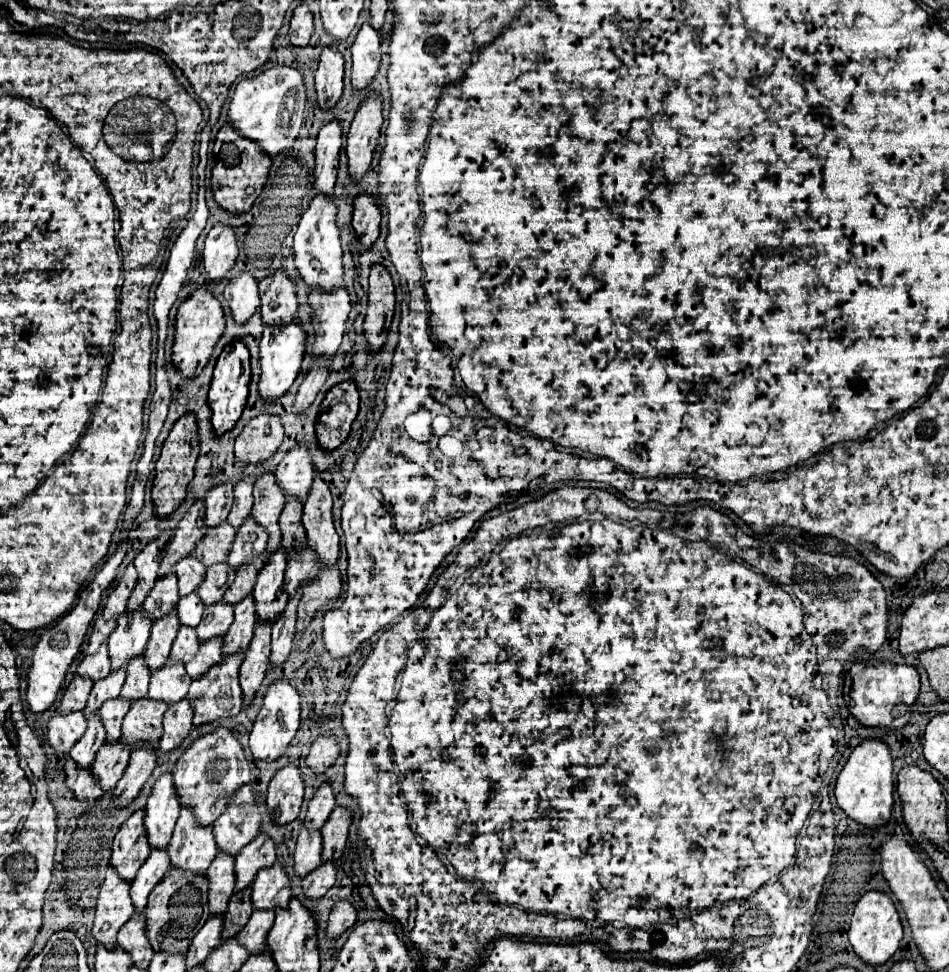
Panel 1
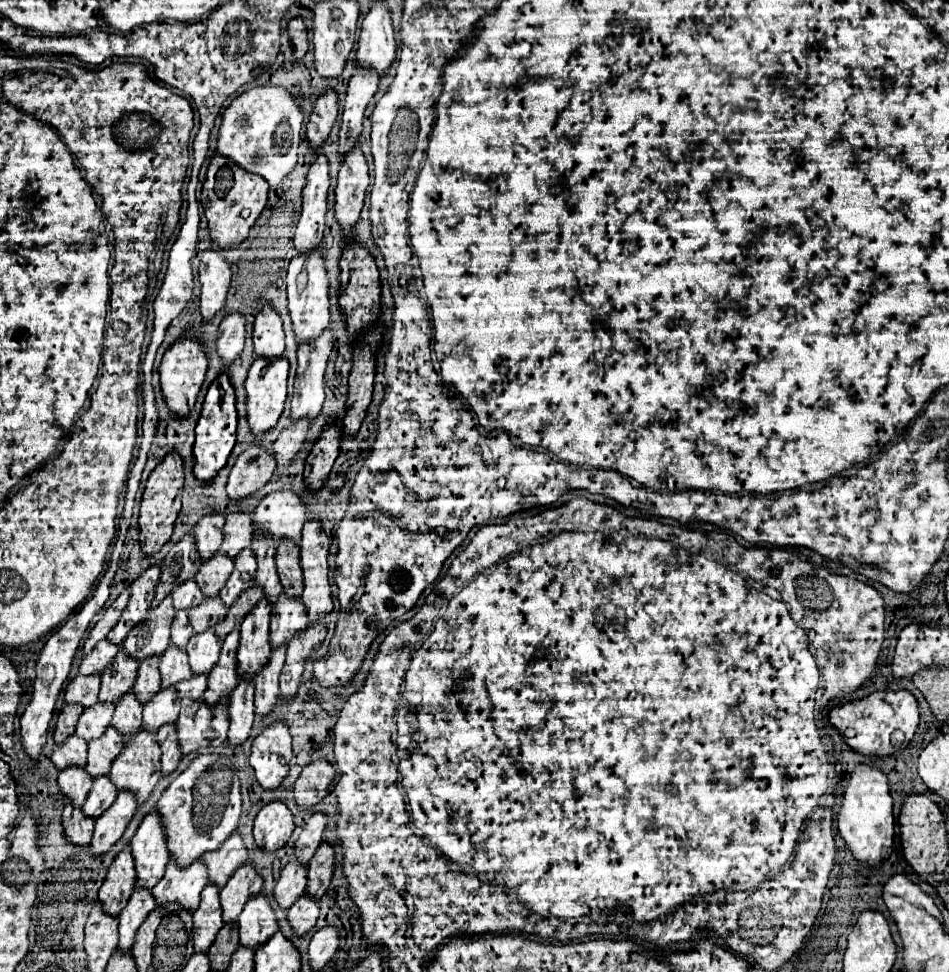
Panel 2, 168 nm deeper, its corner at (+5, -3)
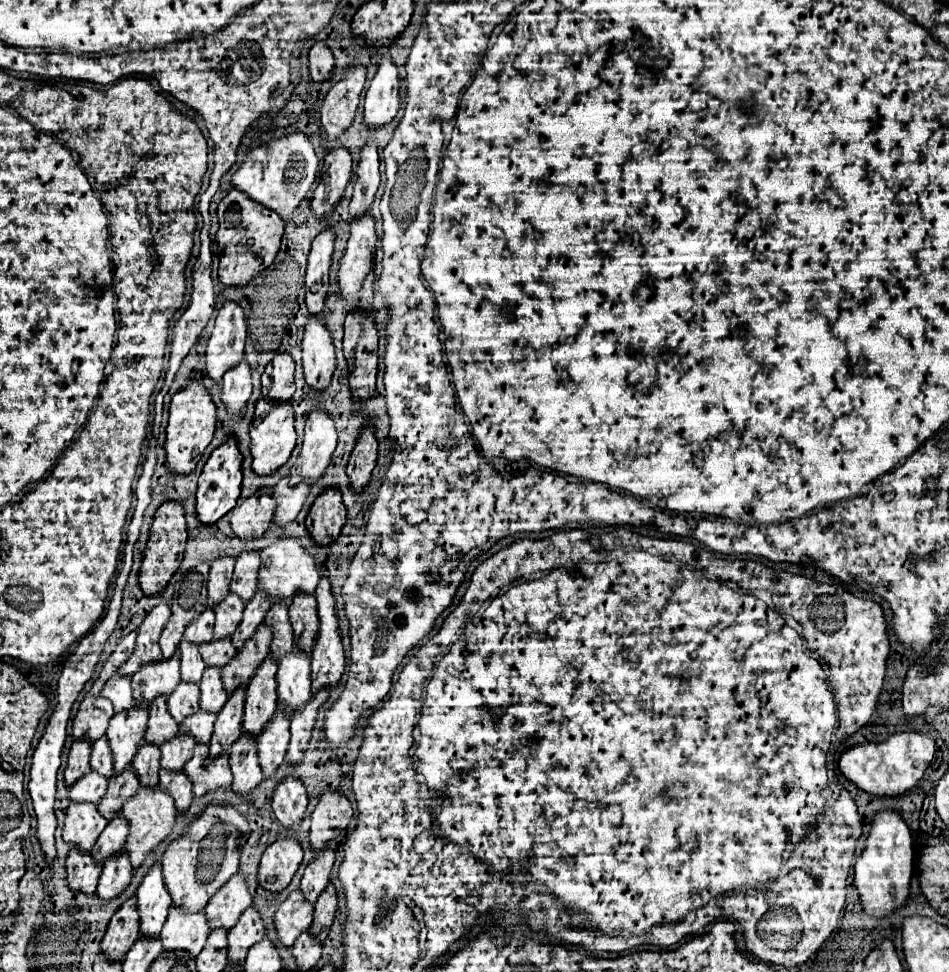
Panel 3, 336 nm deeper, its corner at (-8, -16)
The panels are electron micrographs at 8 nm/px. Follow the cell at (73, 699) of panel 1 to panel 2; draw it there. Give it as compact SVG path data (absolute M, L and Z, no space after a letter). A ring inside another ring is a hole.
M66 703L62 707L62 711L58 713L58 721L56 721L56 727L54 727L54 741L56 743L62 743L68 735L74 733L76 729L76 721L78 717L82 715L84 707L78 705L78 703Z

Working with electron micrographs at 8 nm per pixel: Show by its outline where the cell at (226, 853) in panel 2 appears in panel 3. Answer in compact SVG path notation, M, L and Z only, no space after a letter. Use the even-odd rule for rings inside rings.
M235 874L219 892L211 898L211 904L207 904L207 922L209 930L225 928L231 930L237 922L239 916L251 906L251 894L249 888L243 880L243 876Z

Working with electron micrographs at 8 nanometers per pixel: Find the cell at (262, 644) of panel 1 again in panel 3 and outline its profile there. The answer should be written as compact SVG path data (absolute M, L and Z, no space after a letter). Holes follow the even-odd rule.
M243 734L229 752L229 766L233 772L231 790L239 796L249 796L263 780L255 752L255 738Z

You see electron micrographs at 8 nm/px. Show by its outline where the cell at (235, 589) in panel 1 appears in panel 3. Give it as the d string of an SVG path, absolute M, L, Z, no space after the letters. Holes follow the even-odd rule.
M261 624L259 630L255 632L255 636L245 642L243 650L237 652L235 658L231 658L231 664L227 664L227 668L223 668L221 678L223 678L223 686L229 696L237 688L249 684L249 680L257 672L259 664L263 662L263 658L269 656L269 642L271 642L271 628Z

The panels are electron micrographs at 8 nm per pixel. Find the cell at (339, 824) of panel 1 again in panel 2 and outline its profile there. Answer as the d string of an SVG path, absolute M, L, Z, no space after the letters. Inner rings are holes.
M324 841L308 865L308 887L306 887L308 895L320 899L326 893L334 873L334 857L336 857L334 847Z

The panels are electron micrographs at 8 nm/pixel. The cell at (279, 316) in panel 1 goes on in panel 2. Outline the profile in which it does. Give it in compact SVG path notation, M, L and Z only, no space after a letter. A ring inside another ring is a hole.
M264 303L256 313L254 351L260 357L278 357L284 353L282 319L270 303Z

